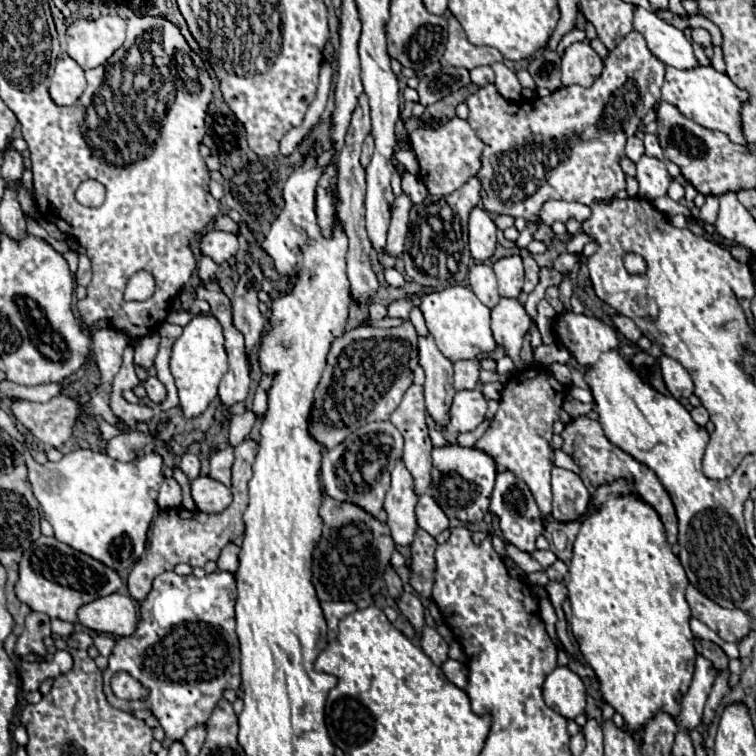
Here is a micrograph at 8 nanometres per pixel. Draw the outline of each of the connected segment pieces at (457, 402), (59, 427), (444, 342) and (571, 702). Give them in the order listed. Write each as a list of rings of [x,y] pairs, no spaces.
[[[460,390],[454,396],[450,410],[450,424],[444,428],[446,436],[456,436],[460,432],[474,430],[486,414],[486,398],[480,390]]]
[[[54,396],[46,404],[14,400],[12,412],[40,442],[62,448],[72,434],[74,420],[78,416],[78,404],[68,396]]]
[[[450,286],[444,290],[428,292],[424,294],[418,308],[426,320],[428,334],[434,338],[440,352],[452,362],[474,360],[476,354],[490,352],[496,348],[496,342],[490,332],[490,308],[486,308],[470,288]]]
[[[558,666],[548,674],[542,688],[544,702],[558,712],[560,716],[572,720],[584,712],[586,692],[578,674],[574,674],[568,666]]]

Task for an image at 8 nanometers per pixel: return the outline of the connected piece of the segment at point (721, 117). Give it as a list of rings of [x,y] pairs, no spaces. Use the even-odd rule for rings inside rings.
[[[666,66],[666,78],[662,86],[660,102],[668,102],[680,110],[686,118],[696,124],[724,132],[734,144],[744,144],[744,134],[740,130],[740,106],[748,100],[748,94],[740,90],[726,74],[714,70],[712,66],[696,66],[688,70],[678,70]]]

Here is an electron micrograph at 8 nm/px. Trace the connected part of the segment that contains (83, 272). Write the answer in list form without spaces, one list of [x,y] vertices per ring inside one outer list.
[[[76,252],[78,254],[78,270],[74,274],[77,285],[87,287],[92,280],[91,262],[84,252]]]

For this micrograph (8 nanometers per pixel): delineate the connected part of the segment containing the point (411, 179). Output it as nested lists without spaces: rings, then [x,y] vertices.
[[[406,170],[402,172],[402,192],[412,200],[414,205],[420,204],[428,194],[424,184],[418,180],[418,176],[408,174]]]

